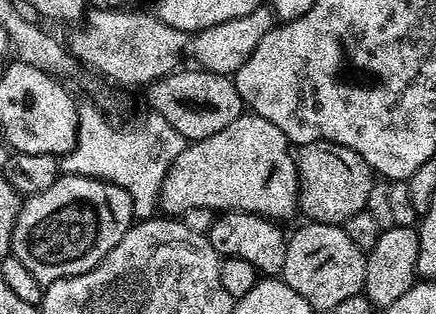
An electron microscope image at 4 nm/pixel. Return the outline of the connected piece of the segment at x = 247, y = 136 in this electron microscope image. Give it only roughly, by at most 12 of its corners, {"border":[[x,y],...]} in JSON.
{"border":[[243,114],[187,143],[163,180],[193,208],[286,222],[298,161],[280,126]]}

